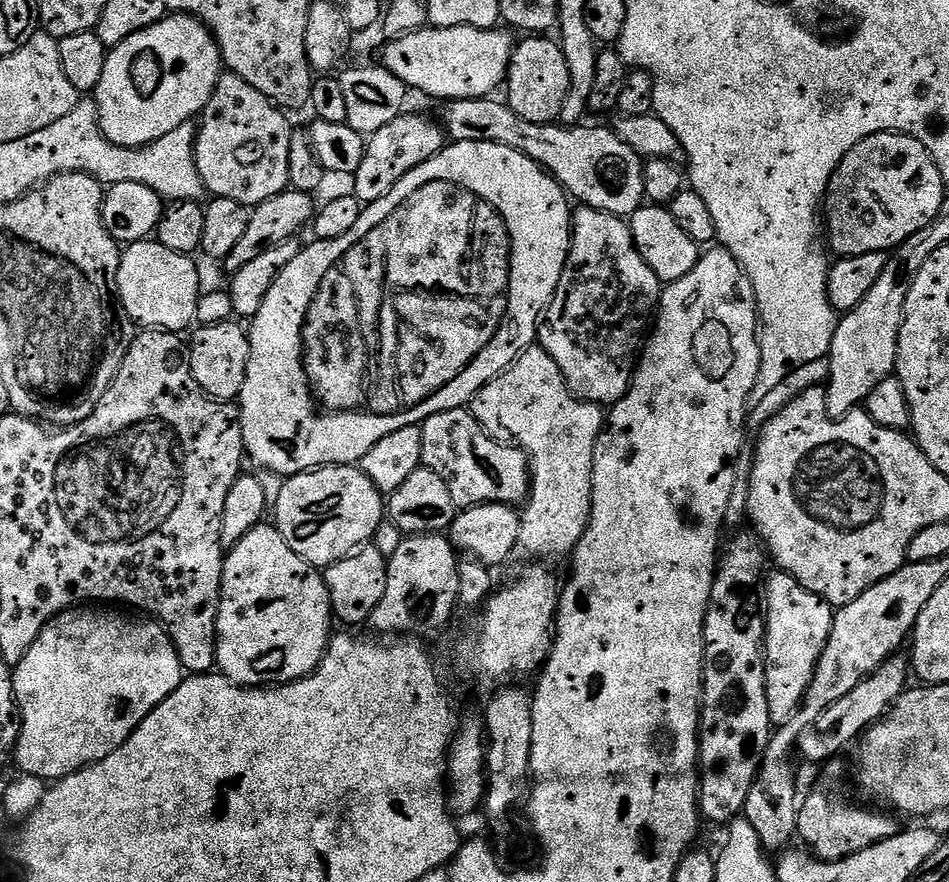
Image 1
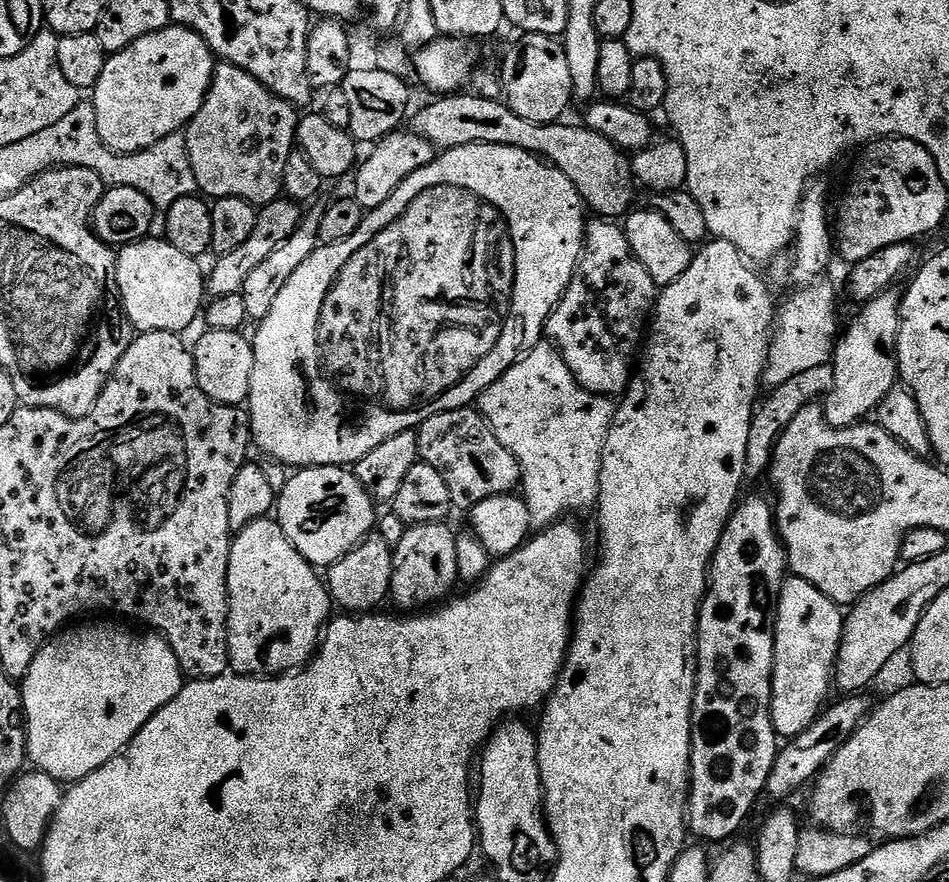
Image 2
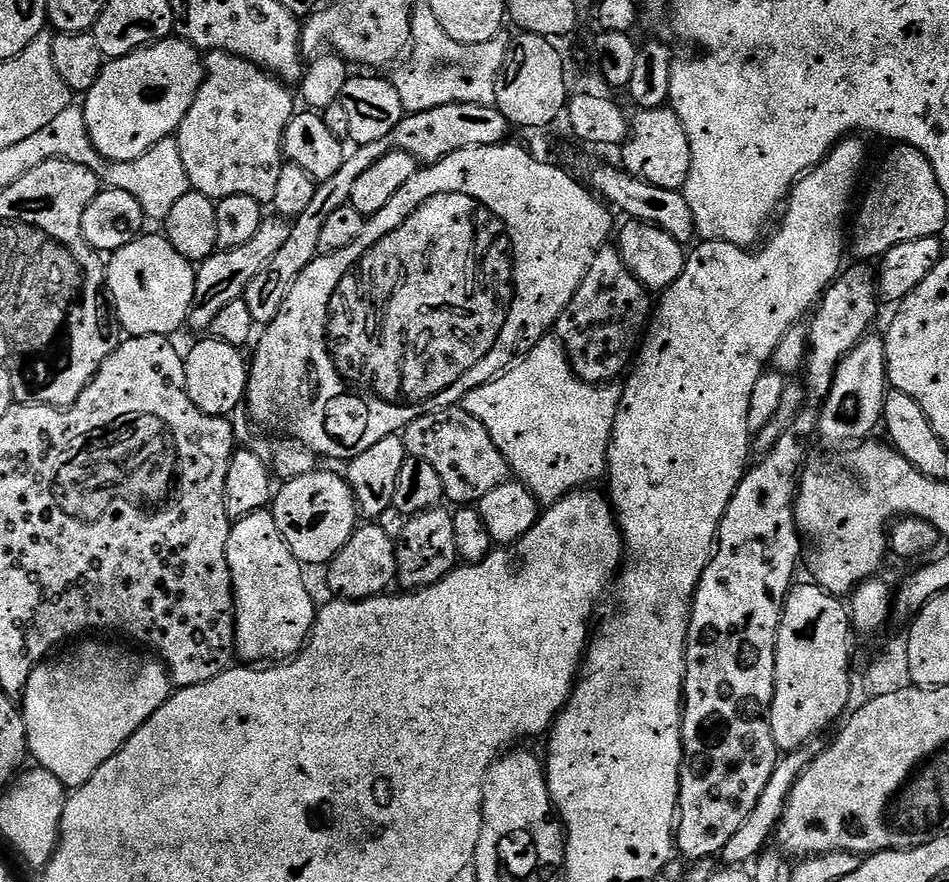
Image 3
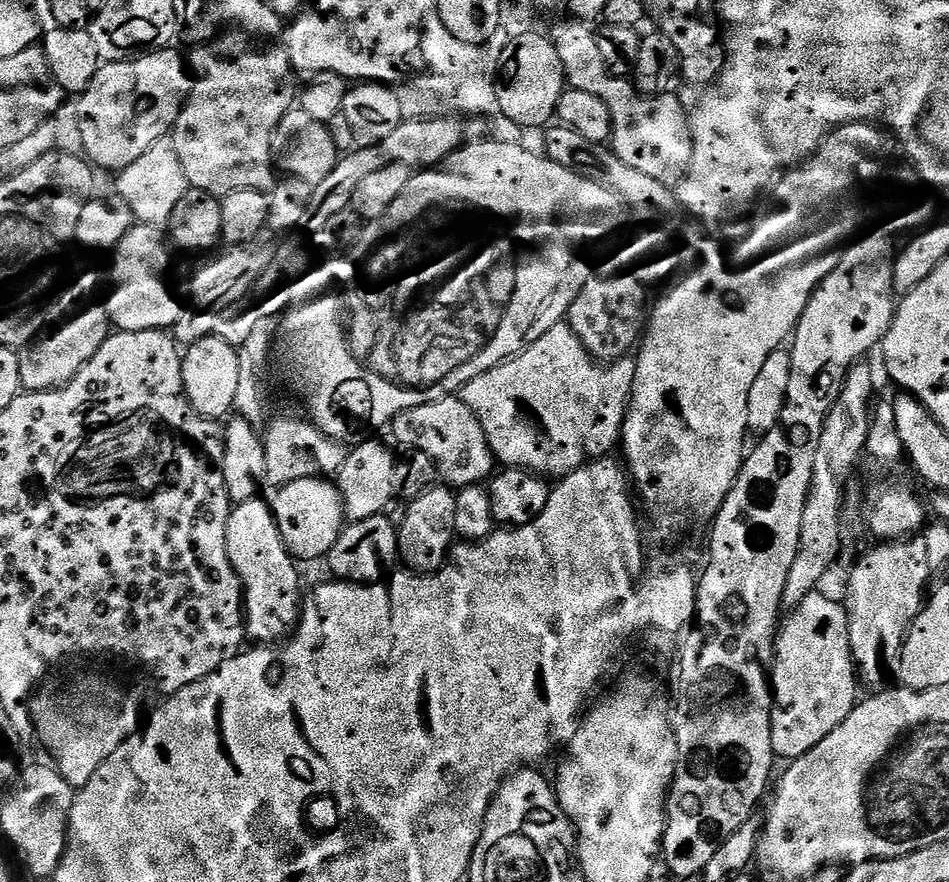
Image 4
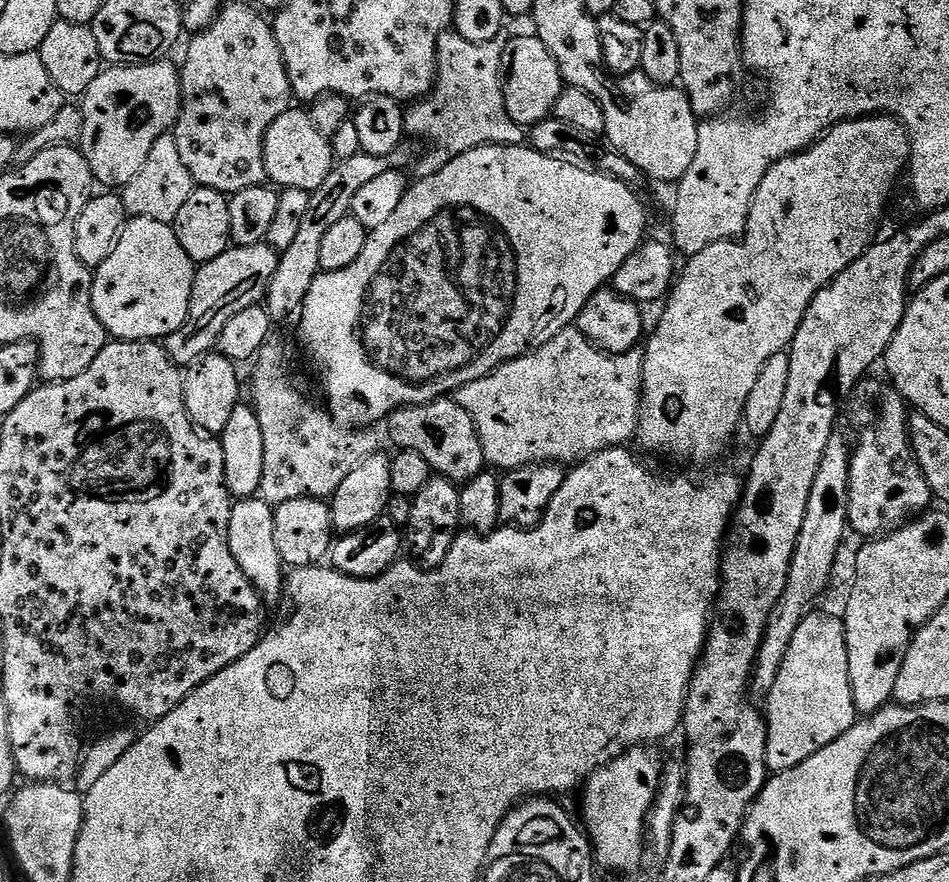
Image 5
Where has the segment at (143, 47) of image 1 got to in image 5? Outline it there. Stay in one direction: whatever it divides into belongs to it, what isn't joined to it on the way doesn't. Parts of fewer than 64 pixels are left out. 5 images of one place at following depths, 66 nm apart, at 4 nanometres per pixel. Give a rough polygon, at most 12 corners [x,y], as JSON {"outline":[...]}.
{"outline":[[105,67],[85,90],[78,147],[123,189],[175,129],[180,69]]}

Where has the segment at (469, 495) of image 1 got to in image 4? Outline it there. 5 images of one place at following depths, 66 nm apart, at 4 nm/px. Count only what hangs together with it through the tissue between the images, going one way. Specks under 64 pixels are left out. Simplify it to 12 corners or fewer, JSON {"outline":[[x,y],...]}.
{"outline":[[459,398],[403,412],[391,432],[453,489],[483,485],[494,457]]}

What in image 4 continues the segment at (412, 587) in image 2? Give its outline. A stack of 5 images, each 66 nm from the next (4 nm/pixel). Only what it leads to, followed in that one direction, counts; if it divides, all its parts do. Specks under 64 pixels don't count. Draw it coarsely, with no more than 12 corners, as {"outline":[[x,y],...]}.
{"outline":[[433,486],[407,505],[400,560],[439,572],[458,537],[456,492]]}

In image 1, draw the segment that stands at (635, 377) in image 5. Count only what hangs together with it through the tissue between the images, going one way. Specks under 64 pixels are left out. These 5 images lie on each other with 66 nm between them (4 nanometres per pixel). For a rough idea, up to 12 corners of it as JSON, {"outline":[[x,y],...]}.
{"outline":[[527,348],[472,417],[528,457],[515,555],[576,551],[599,404]]}

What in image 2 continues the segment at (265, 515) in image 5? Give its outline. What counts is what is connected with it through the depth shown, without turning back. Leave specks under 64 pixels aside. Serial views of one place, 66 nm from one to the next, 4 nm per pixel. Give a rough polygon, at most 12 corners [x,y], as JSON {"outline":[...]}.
{"outline":[[275,519],[228,549],[228,663],[303,669],[332,597]]}

